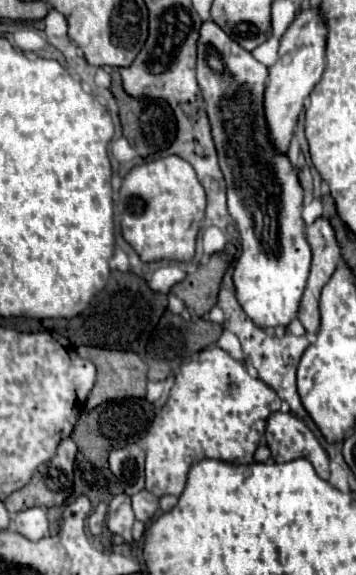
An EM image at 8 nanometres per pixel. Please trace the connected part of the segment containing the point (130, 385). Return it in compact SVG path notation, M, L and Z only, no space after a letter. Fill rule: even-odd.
M80 347L82 355L90 359L98 369L98 381L86 399L86 409L94 409L96 405L104 403L106 399L124 399L124 397L144 397L146 395L146 363L140 355L132 351L106 351L96 347Z

